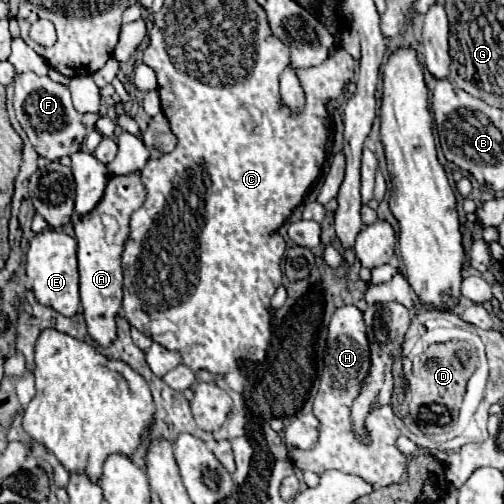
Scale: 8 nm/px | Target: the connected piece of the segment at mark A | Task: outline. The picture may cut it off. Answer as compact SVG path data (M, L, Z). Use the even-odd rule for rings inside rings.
M140 173L128 177L110 177L106 193L96 209L74 221L76 243L78 243L78 269L80 269L80 299L82 315L88 325L90 337L108 347L116 339L116 315L122 307L122 265L120 255L128 237L130 215L144 203L146 191L140 181Z

